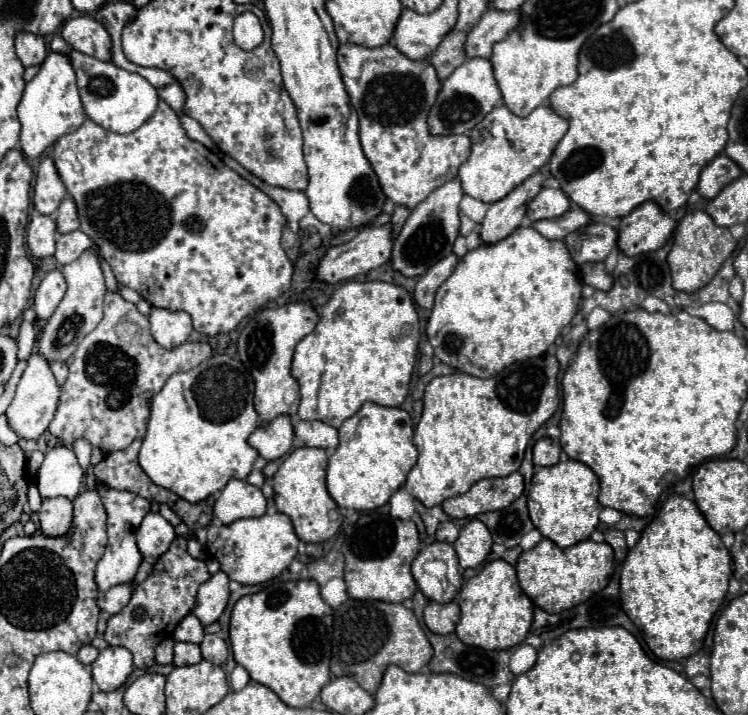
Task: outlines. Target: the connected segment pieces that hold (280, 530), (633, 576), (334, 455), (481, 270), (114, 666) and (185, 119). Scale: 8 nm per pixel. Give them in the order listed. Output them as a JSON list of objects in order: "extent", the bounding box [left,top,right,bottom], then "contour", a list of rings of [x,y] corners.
[{"extent":[207,514,299,584],"contour":[[[265,514],[259,518],[243,518],[235,520],[227,526],[211,524],[207,528],[207,550],[219,560],[221,570],[227,572],[229,580],[239,584],[263,584],[267,580],[277,578],[283,570],[289,568],[293,558],[297,556],[299,538],[293,530],[291,518],[287,514]]]},{"extent":[621,494,731,661],"contour":[[[673,494],[623,562],[621,608],[647,634],[643,638],[659,660],[679,661],[701,650],[711,618],[727,594],[729,578],[731,554],[721,536],[707,524],[695,502]]]},{"extent":[327,402,417,510],"contour":[[[365,402],[357,414],[339,428],[339,446],[331,452],[327,464],[327,490],[339,508],[375,510],[389,502],[391,494],[405,482],[417,462],[413,444],[413,424],[405,410],[385,408]]]},{"extent":[425,226,583,378],"contour":[[[531,226],[517,228],[495,244],[481,244],[475,250],[469,250],[459,260],[453,274],[437,290],[425,332],[441,362],[477,378],[491,378],[513,362],[547,352],[577,314],[583,290],[581,284],[579,268],[561,240],[547,240]]]},{"extent":[91,646,133,692],"contour":[[[107,646],[91,664],[91,676],[103,692],[117,690],[133,672],[133,656],[123,646]]]},{"extent":[179,114,211,140],"contour":[[[181,114],[179,118],[181,118],[181,124],[183,124],[183,128],[185,128],[185,132],[187,132],[189,138],[195,138],[195,140],[211,140],[211,138],[207,136],[207,132],[203,130],[203,126],[201,126],[197,120],[193,120],[193,118],[187,116],[187,114]]]}]

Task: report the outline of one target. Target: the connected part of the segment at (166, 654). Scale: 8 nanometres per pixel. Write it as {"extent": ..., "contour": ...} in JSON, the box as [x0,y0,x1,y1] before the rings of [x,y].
{"extent":[155,638,175,664],"contour":[[[167,638],[157,646],[157,650],[155,650],[157,664],[171,664],[173,662],[173,646],[175,646],[173,638]]]}

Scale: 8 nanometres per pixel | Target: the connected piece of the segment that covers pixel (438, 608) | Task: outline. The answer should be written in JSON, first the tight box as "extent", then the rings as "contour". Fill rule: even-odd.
{"extent":[425,602,459,634],"contour":[[[429,602],[425,606],[425,624],[435,634],[451,634],[459,622],[459,604],[457,602]]]}

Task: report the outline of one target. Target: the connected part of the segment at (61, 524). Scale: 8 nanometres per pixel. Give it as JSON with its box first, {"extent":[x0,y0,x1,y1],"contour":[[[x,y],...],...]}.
{"extent":[39,496,73,536],"contour":[[[63,496],[45,498],[43,506],[39,510],[41,532],[45,536],[63,536],[63,532],[67,532],[67,528],[71,528],[71,512],[73,512],[71,500],[63,498]]]}

